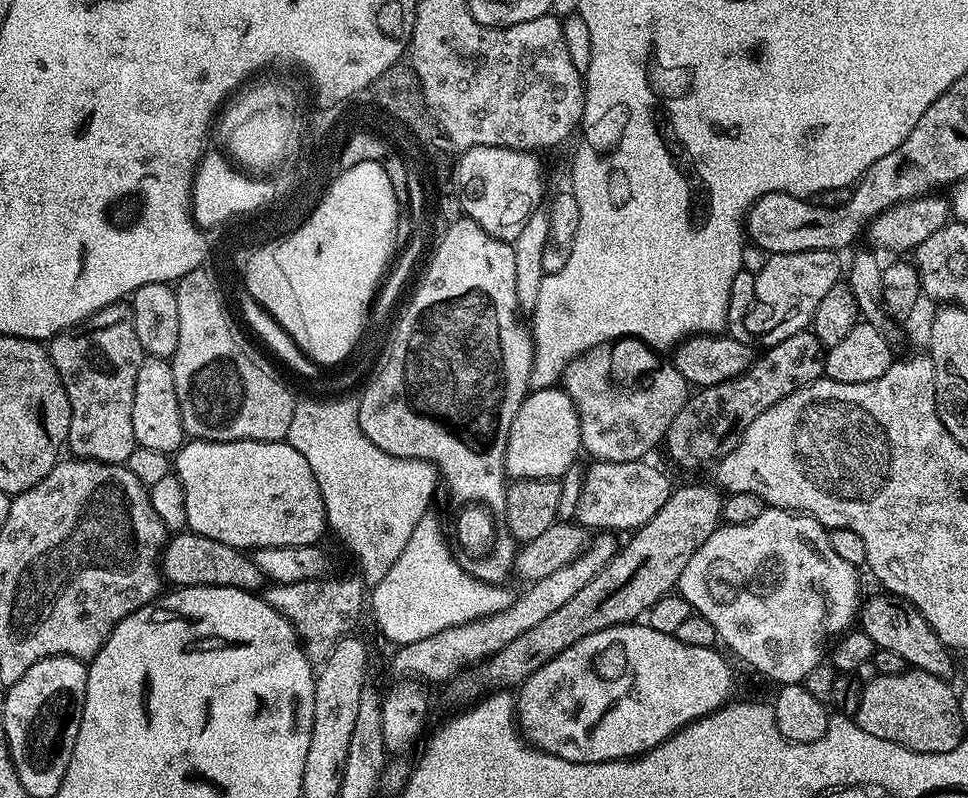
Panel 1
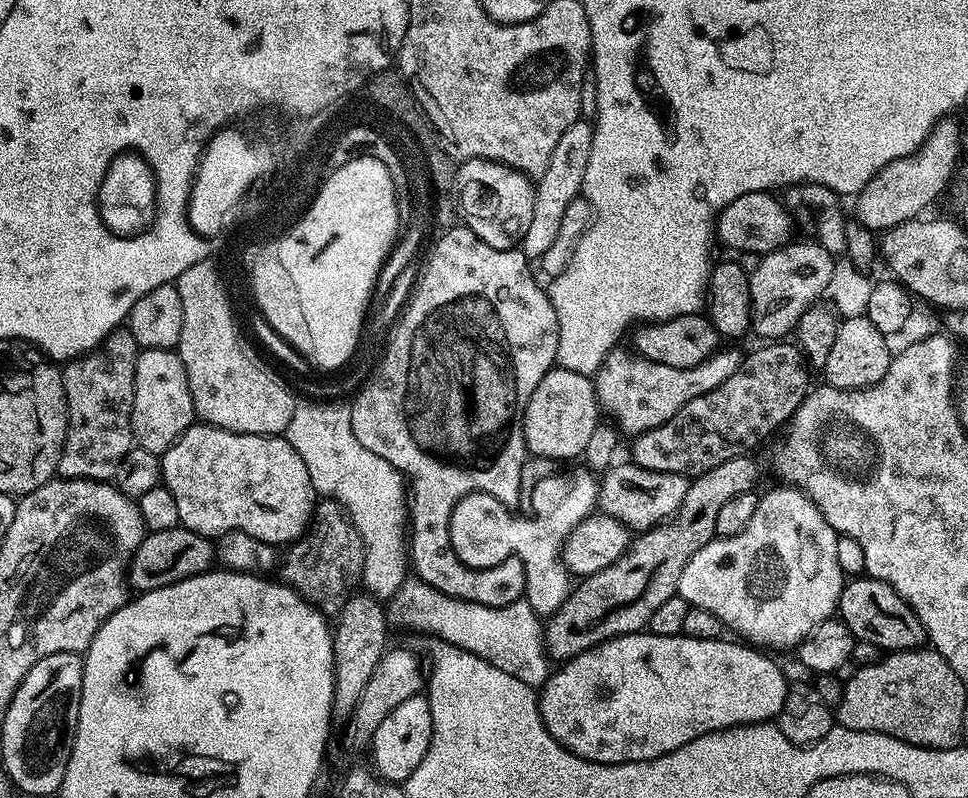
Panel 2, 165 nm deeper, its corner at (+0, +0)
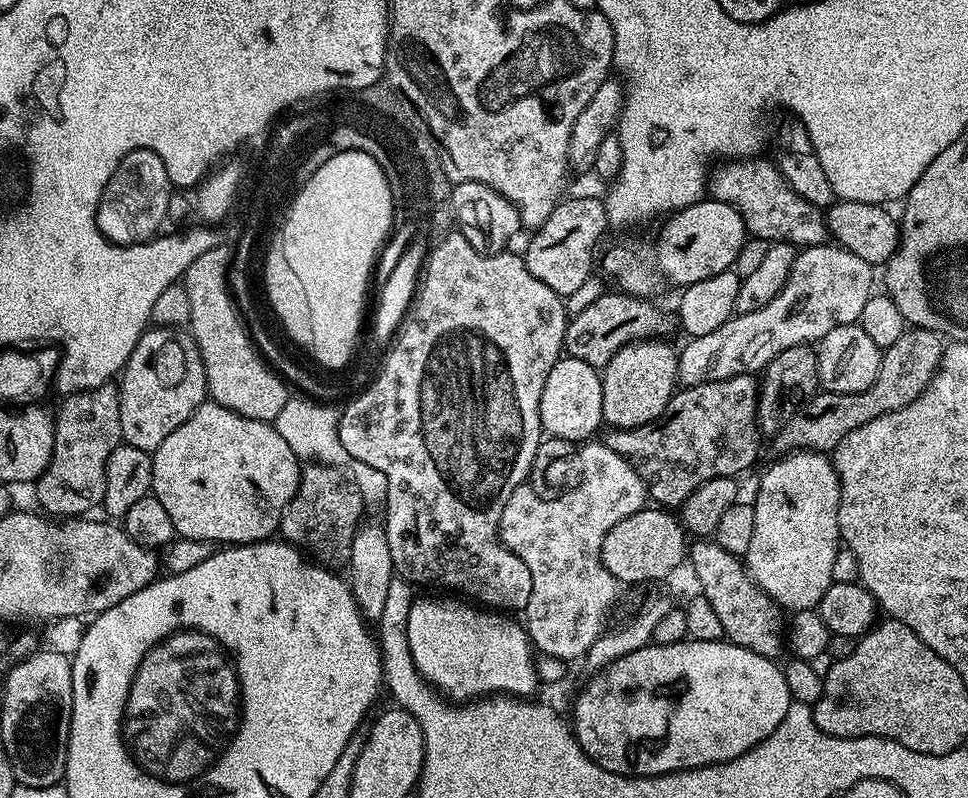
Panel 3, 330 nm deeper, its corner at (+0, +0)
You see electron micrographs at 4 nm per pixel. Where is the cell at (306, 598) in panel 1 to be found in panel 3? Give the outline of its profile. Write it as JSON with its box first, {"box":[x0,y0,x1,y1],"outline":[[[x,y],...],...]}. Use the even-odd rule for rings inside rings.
{"box":[278,462,366,570],"outline":[[[308,462],[303,465],[294,498],[290,498],[284,507],[278,532],[287,543],[299,548],[321,568],[344,570],[350,562],[350,546],[354,546],[354,534],[362,523],[360,515],[364,508],[366,502],[347,471],[330,464]]]}

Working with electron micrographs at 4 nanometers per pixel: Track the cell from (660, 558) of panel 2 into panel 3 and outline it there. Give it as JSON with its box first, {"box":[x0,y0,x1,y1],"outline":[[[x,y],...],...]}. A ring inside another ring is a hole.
{"box":[772,327,945,454],"outline":[[[909,327],[894,342],[894,346],[883,349],[880,357],[878,378],[865,392],[858,394],[838,394],[837,392],[817,391],[811,399],[799,406],[795,415],[775,433],[772,448],[776,454],[787,454],[797,450],[831,453],[850,434],[874,418],[885,414],[888,408],[899,407],[913,401],[919,390],[925,389],[940,371],[940,360],[944,357],[945,341],[939,335],[925,328]]]}

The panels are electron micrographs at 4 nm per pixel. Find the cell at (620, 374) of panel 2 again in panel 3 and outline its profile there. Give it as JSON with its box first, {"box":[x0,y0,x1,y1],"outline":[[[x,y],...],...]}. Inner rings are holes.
{"box":[678,243,873,385],"outline":[[[835,243],[819,244],[813,248],[797,251],[796,261],[792,267],[790,278],[782,286],[782,290],[766,306],[753,312],[742,312],[733,315],[718,330],[710,334],[691,337],[688,345],[678,352],[678,380],[681,385],[701,384],[702,382],[718,382],[735,376],[747,376],[759,373],[779,352],[799,344],[811,345],[819,342],[830,330],[843,324],[854,324],[859,321],[862,306],[866,306],[868,297],[873,295],[873,265],[868,264],[858,254],[850,254],[845,248]]]}

